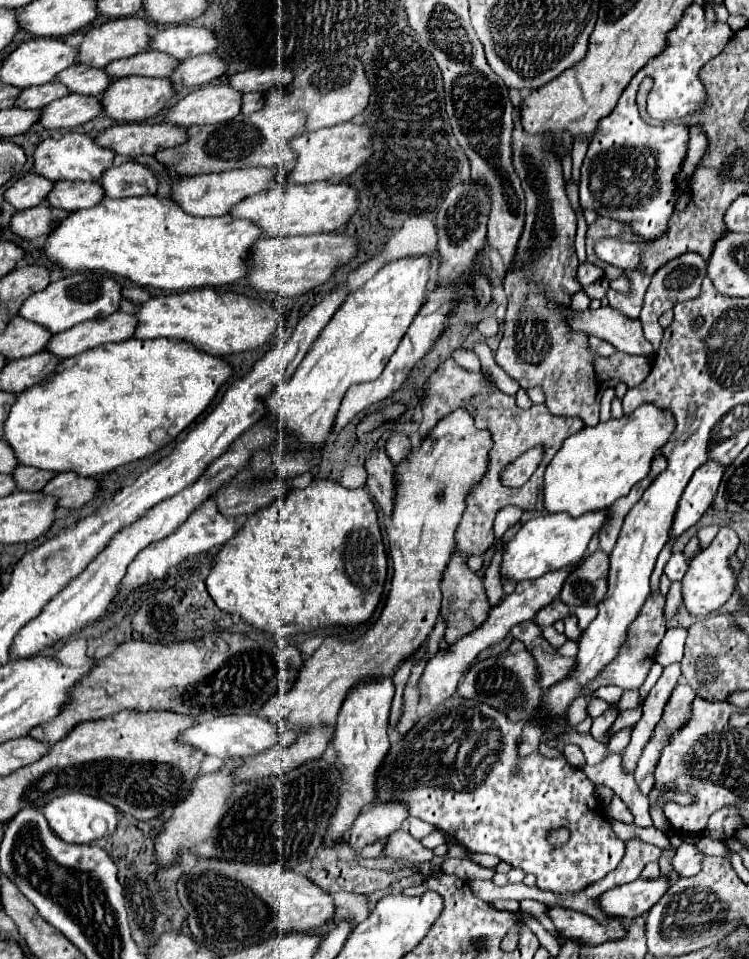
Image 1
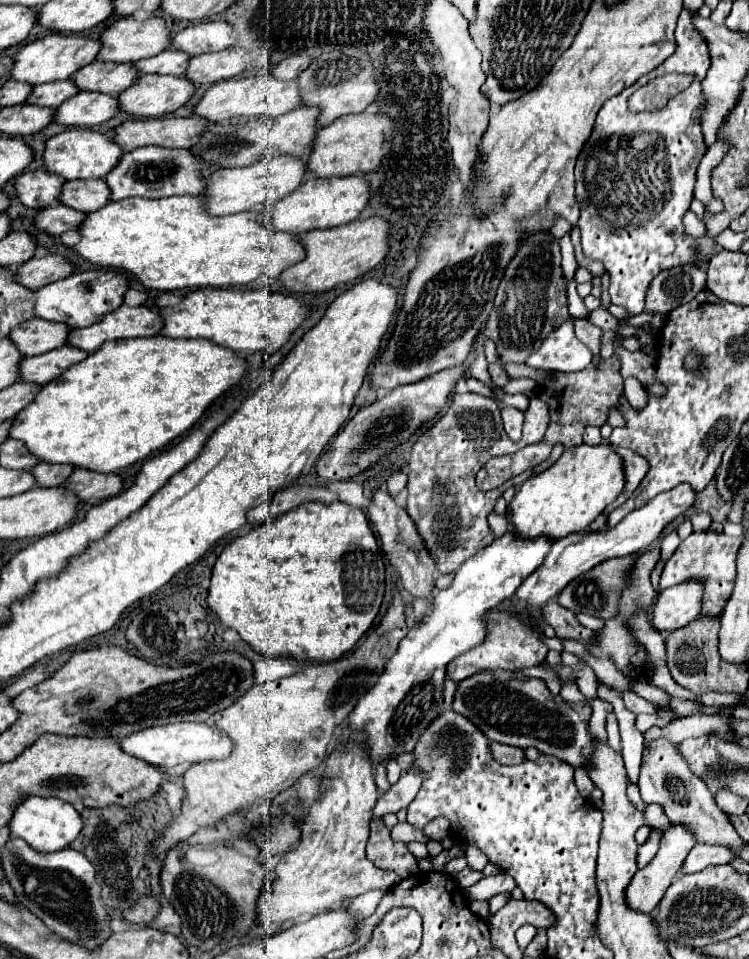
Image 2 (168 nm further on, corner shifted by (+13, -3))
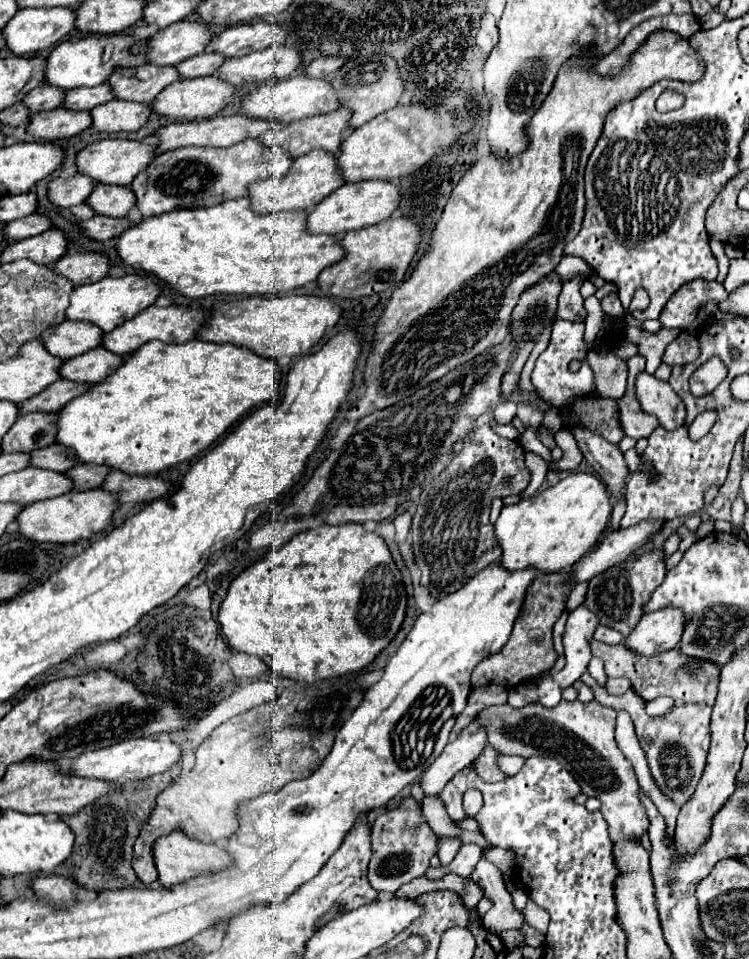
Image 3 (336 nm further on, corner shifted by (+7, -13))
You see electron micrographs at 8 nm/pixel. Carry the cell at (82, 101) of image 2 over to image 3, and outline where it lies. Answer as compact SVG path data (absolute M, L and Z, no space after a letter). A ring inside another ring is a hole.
M111 100L107 104L95 106L91 110L93 126L99 132L135 132L147 124L153 114L149 104L129 102L129 100Z

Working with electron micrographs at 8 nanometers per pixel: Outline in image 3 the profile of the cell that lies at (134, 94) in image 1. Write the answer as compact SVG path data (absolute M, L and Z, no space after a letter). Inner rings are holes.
M205 76L205 78L185 78L181 82L171 84L171 88L165 88L155 102L151 104L153 112L163 114L167 118L177 118L177 120L199 120L199 118L211 118L223 108L227 108L233 100L235 86L227 80L221 80L217 76Z

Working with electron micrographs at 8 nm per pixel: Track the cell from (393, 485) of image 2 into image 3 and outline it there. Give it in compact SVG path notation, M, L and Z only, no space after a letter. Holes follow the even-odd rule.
M403 512L403 514L397 514L395 520L395 530L397 530L397 536L395 536L395 544L401 544L407 540L407 534L409 534L409 526L411 526L411 514L409 512Z

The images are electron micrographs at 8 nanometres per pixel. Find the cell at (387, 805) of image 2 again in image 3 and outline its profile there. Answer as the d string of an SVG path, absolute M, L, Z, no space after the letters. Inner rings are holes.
M471 722L457 740L449 742L447 748L441 752L441 756L427 768L423 774L423 792L425 794L441 794L445 784L463 768L471 766L475 758L483 752L487 746L487 730L479 726L477 722Z

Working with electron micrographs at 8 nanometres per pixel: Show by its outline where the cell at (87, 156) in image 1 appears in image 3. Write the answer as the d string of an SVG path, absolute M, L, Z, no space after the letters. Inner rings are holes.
M105 138L105 140L89 144L85 150L81 150L77 154L77 168L79 168L79 172L83 172L85 176L91 176L97 182L129 186L133 182L133 178L139 172L143 172L155 156L157 156L155 146L149 146L145 142L125 140L125 138Z

